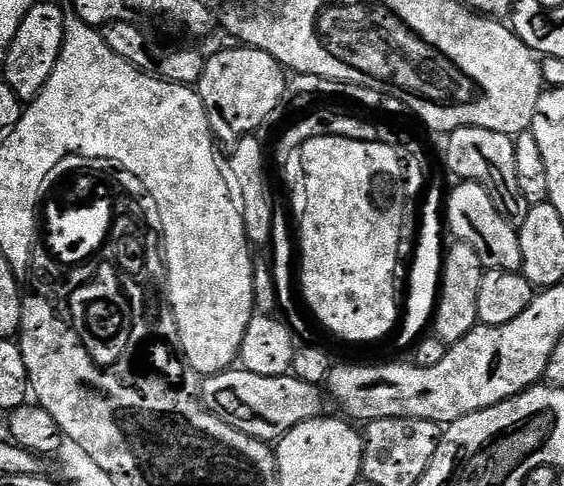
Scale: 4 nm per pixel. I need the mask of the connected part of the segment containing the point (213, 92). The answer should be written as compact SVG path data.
M239 45L238 50L222 50L205 59L202 67L202 75L199 76L196 89L202 107L206 109L206 118L210 122L210 133L214 135L219 143L227 142L233 144L239 138L253 135L254 130L262 126L262 121L277 108L286 98L286 84L288 81L287 71L275 58L268 56L268 52L253 50L250 46Z

